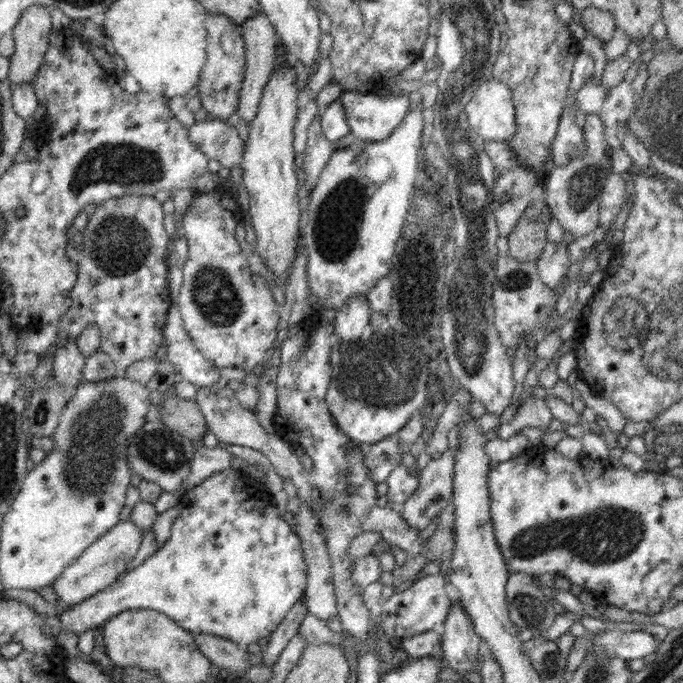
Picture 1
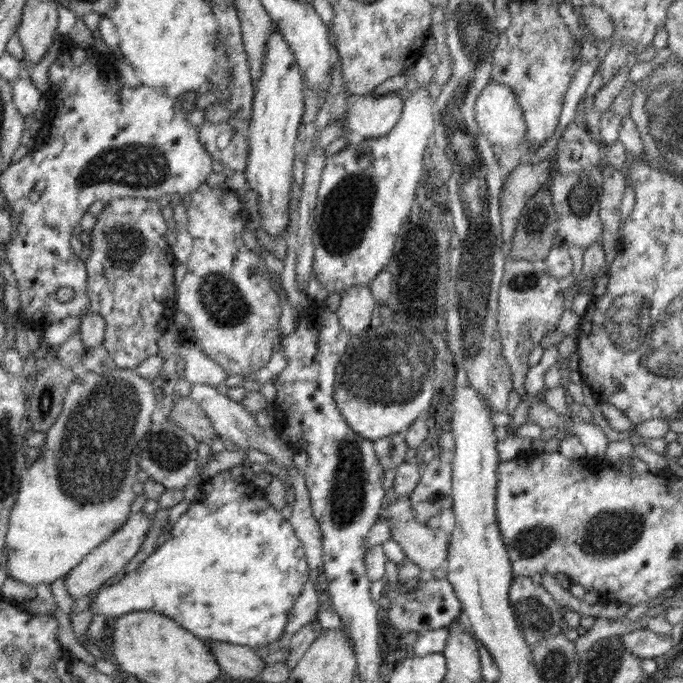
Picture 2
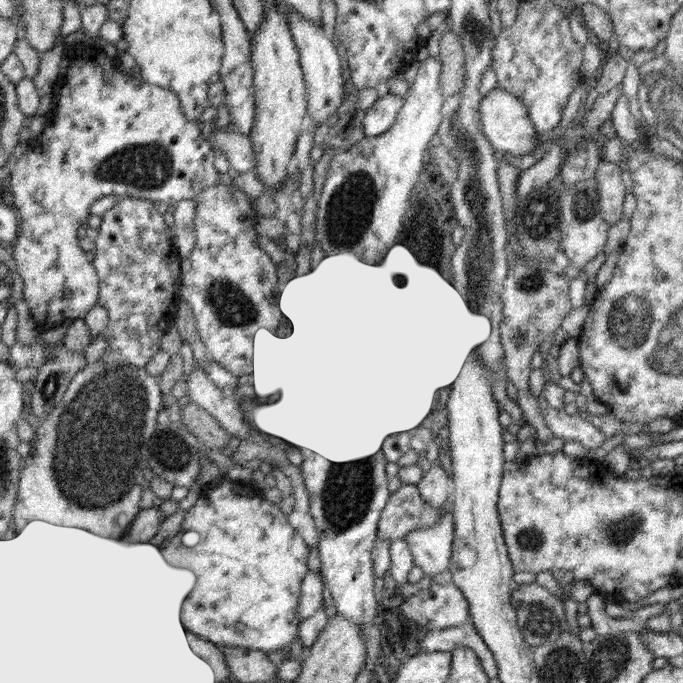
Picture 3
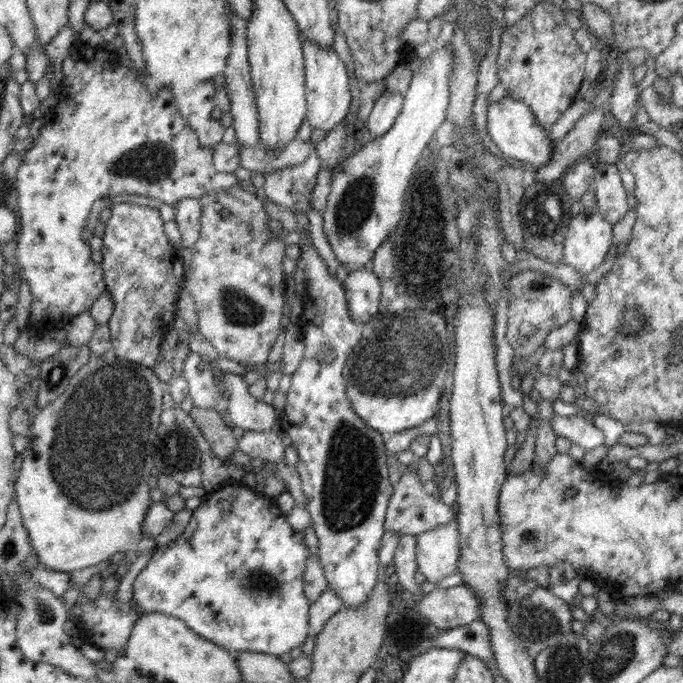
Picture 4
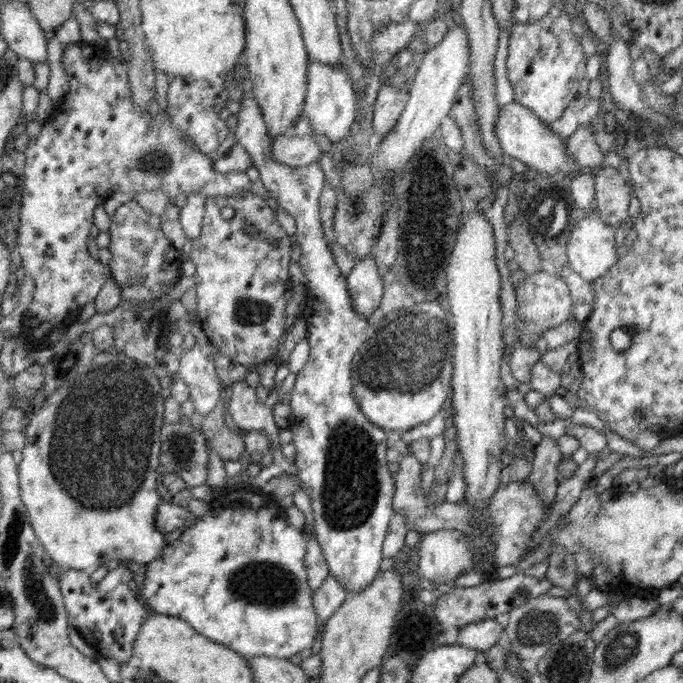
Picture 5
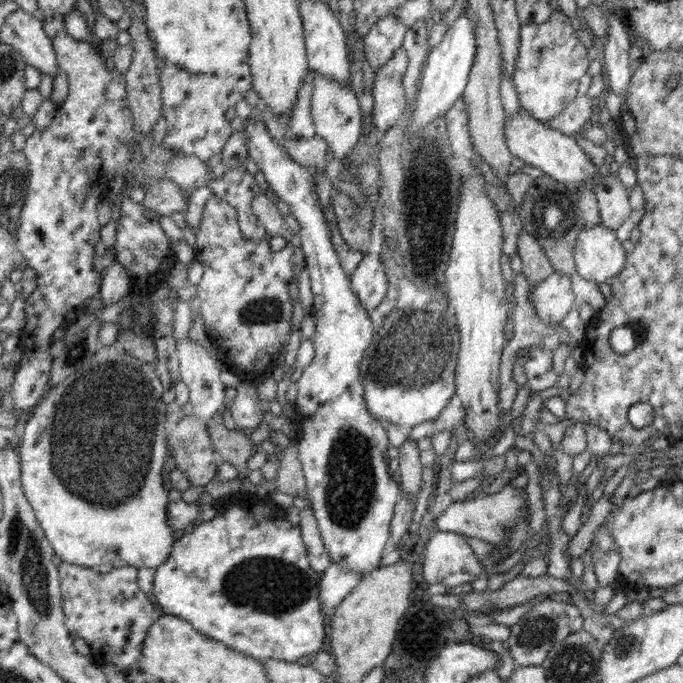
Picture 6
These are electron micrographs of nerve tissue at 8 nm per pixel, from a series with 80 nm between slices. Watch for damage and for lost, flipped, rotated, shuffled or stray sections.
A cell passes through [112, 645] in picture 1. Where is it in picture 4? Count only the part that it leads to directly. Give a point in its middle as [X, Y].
[170, 663]

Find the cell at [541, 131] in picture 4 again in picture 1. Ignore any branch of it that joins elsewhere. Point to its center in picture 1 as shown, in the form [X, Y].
[490, 111]

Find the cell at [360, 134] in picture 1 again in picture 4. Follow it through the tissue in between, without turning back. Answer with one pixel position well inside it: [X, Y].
[388, 108]

